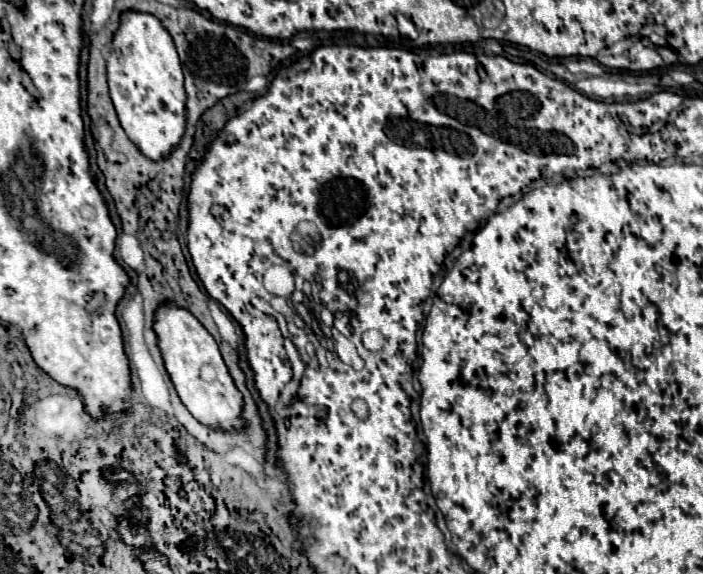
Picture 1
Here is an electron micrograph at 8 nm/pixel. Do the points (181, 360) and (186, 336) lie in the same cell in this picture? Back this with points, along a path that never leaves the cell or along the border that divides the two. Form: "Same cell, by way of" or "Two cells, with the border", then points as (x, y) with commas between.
Same cell, by way of (186, 348)

